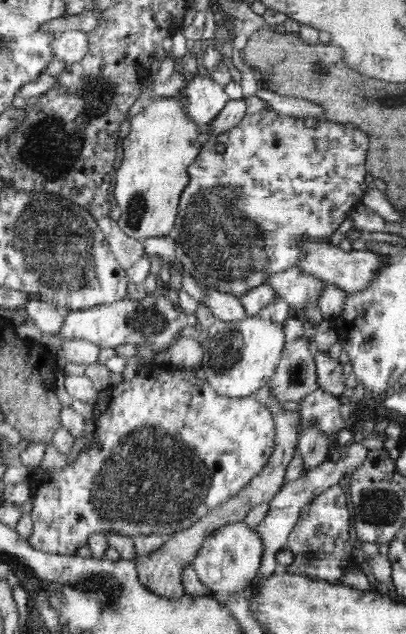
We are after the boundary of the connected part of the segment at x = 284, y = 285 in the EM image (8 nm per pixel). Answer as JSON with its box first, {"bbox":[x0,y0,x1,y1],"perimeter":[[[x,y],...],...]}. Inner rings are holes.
{"bbox":[265,266,326,311],"perimeter":[[[293,266],[279,273],[267,273],[265,285],[275,292],[277,298],[301,311],[308,303],[318,304],[326,283]]]}

